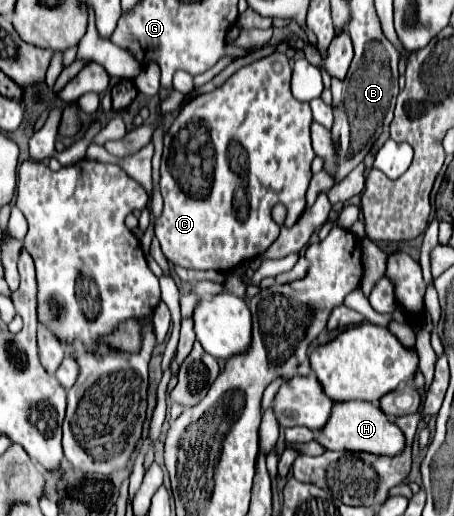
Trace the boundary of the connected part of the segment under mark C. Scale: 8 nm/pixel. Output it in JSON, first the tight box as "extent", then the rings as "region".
{"extent":[155,53,315,273],"region":[[[271,53],[267,57],[261,57],[249,65],[243,65],[239,71],[235,71],[221,87],[217,87],[211,93],[203,93],[197,99],[193,99],[189,105],[185,105],[177,119],[173,121],[173,125],[167,129],[165,133],[165,147],[163,147],[163,157],[161,157],[161,195],[163,195],[163,213],[161,217],[155,221],[155,235],[161,243],[163,255],[167,257],[167,261],[171,261],[173,265],[179,267],[187,267],[187,269],[213,269],[219,273],[229,273],[235,267],[239,267],[239,263],[247,263],[259,255],[263,255],[271,243],[279,237],[279,225],[273,221],[271,217],[271,209],[277,203],[283,203],[287,207],[287,219],[285,219],[285,227],[293,227],[297,223],[297,219],[301,217],[301,213],[307,207],[307,187],[311,181],[311,161],[315,157],[313,147],[311,147],[311,139],[309,139],[309,125],[311,125],[311,109],[309,103],[301,103],[291,95],[291,67],[289,67],[289,59],[285,57],[285,53]]]}

